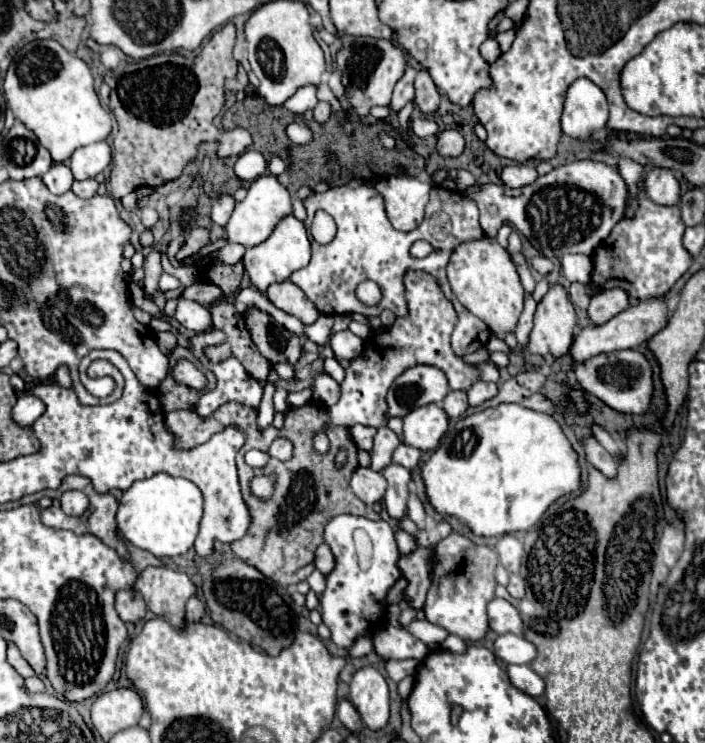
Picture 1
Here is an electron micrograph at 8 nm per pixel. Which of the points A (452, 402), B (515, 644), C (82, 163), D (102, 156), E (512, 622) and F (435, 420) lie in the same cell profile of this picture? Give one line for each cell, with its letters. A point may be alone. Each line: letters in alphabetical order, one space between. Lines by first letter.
A
B
C D
E
F

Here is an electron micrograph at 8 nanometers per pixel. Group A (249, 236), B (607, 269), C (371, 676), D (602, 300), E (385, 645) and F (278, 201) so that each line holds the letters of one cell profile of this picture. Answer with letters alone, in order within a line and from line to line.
A F
B
C
D
E

